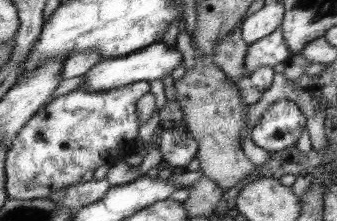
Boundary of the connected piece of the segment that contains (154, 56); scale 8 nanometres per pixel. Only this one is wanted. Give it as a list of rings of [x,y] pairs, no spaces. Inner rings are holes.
[[[162,40],[157,41],[153,45],[146,46],[146,49],[127,54],[127,56],[102,59],[101,62],[89,70],[89,73],[85,74],[83,84],[77,90],[85,90],[87,92],[115,90],[134,83],[163,79],[168,74],[172,74],[173,70],[182,61],[183,56],[175,46],[171,47]]]

